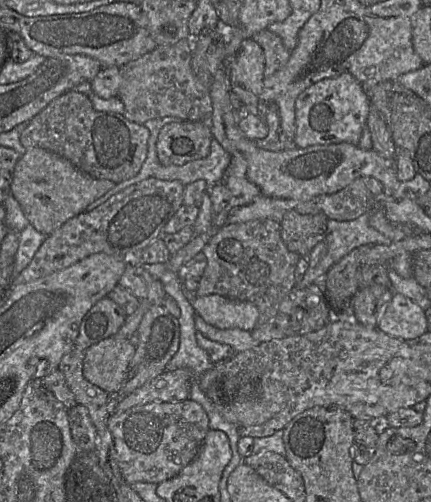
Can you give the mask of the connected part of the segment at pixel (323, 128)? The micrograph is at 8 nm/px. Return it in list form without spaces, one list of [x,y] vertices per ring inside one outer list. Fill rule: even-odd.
[[[351,74],[321,80],[295,101],[295,143],[298,148],[342,142],[358,145],[370,109],[363,86]]]

